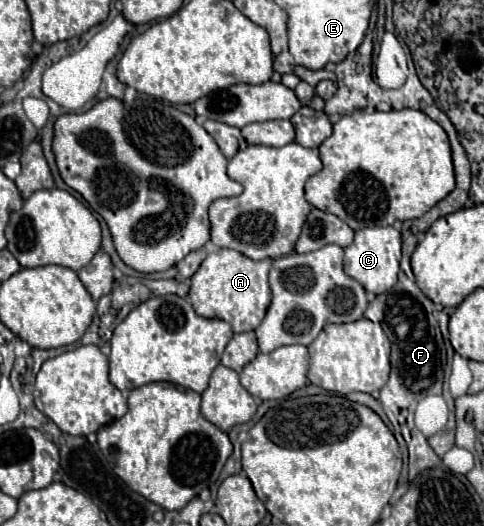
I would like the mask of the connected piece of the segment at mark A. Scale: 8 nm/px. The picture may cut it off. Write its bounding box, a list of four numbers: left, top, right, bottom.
[191,249,271,333]

